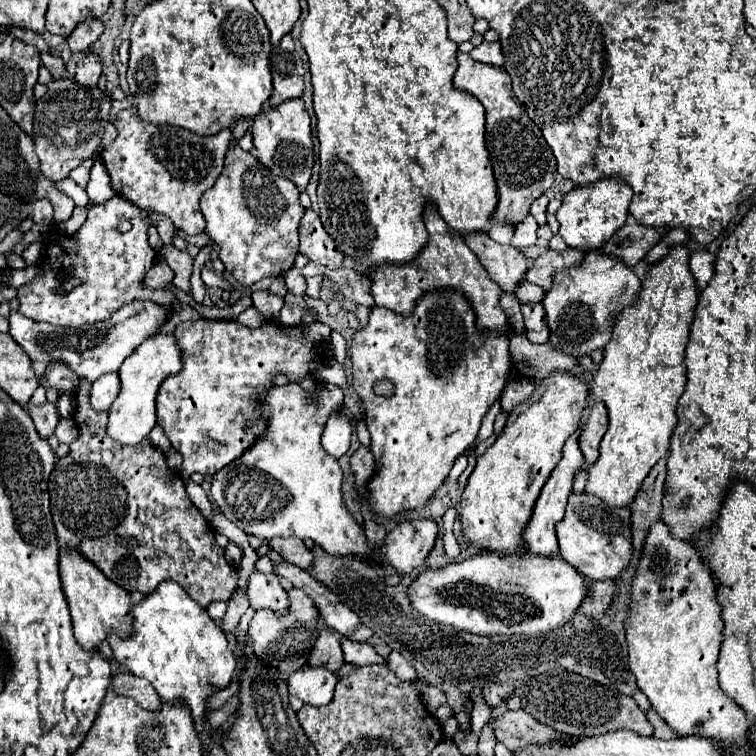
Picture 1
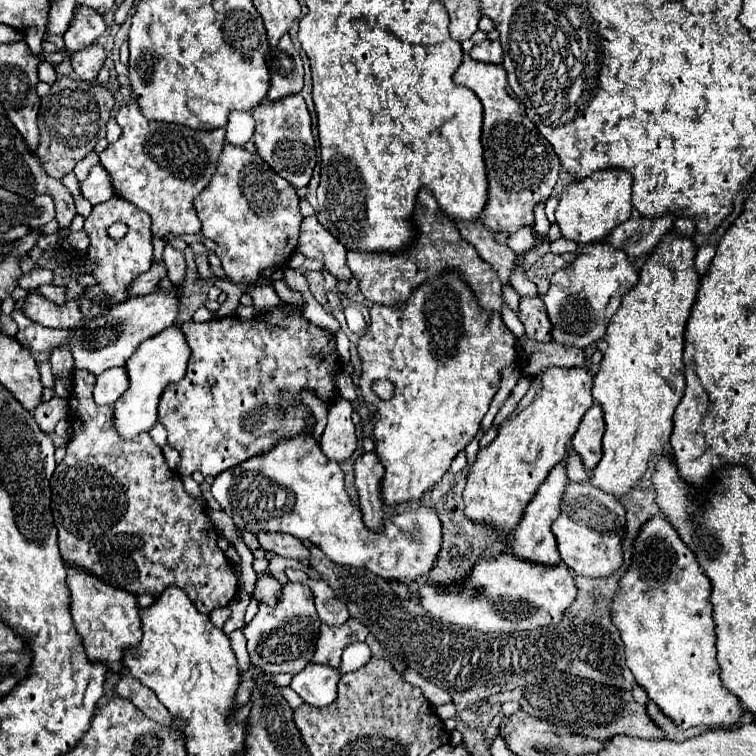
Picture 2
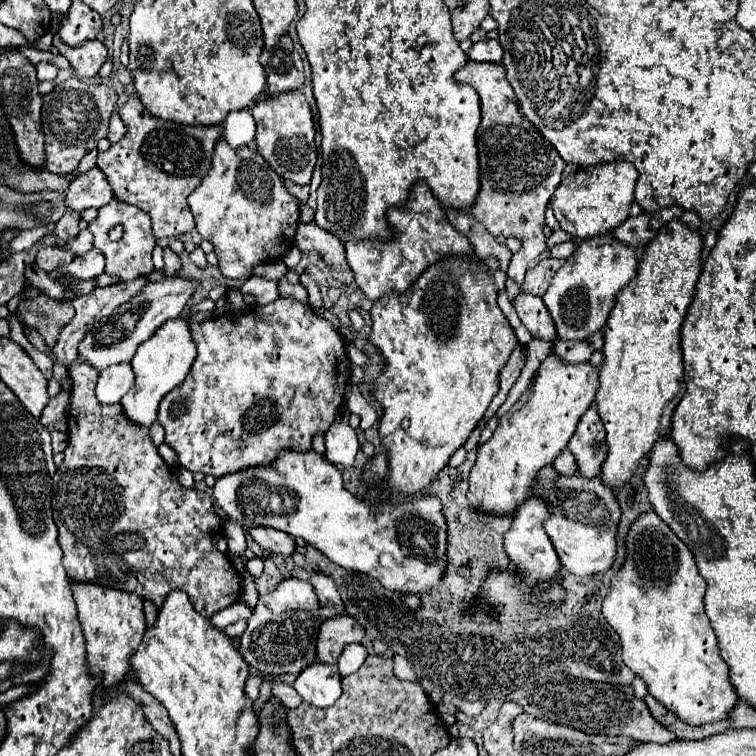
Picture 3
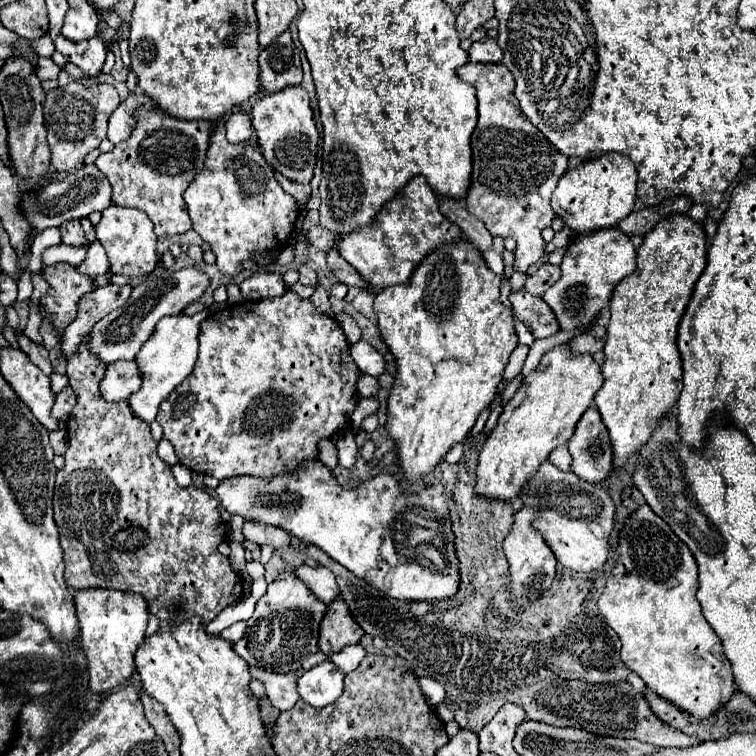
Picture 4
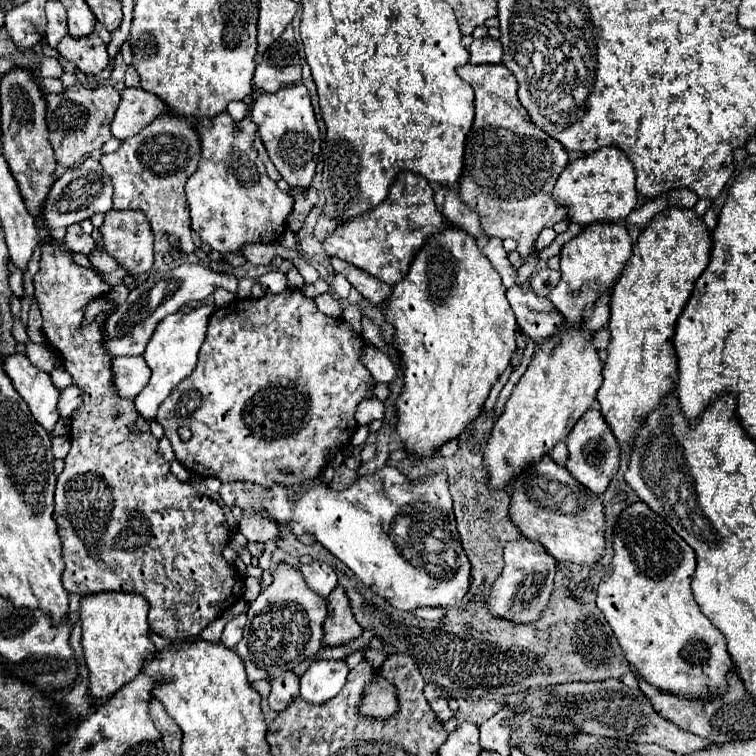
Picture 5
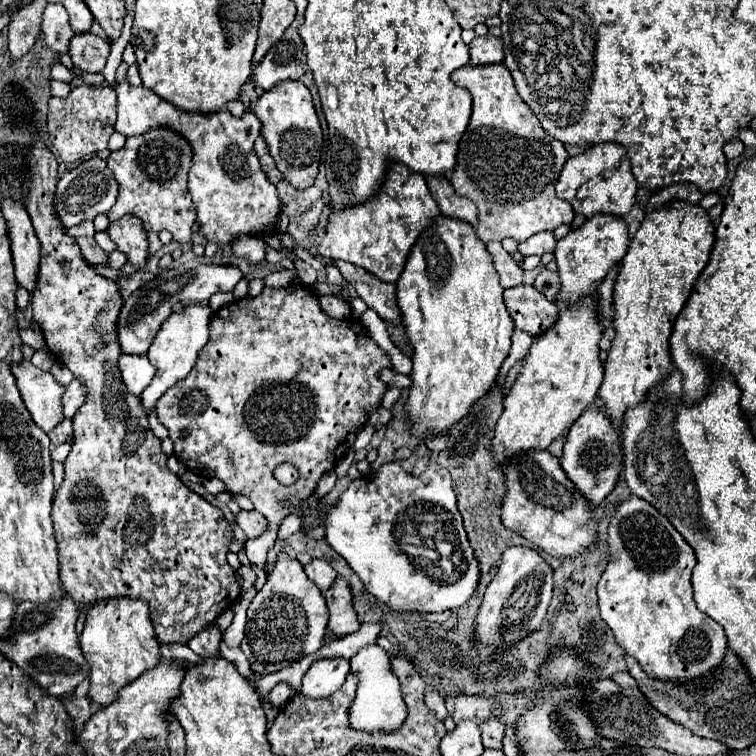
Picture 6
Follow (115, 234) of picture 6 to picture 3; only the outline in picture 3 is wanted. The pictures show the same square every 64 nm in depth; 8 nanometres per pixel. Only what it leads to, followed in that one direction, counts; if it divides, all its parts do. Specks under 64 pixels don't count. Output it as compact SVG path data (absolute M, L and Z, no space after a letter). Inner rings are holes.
M116 198L112 202L108 202L106 206L102 206L98 210L98 216L94 222L88 224L88 230L94 234L94 248L102 250L104 258L106 258L106 268L104 272L108 276L116 276L120 282L130 282L134 278L138 278L144 272L152 272L152 250L156 246L156 238L152 234L152 226L150 226L150 218L148 214L144 214L140 208L126 204L126 202L118 202ZM114 224L122 224L124 226L124 236L118 242L112 242L108 238L108 230Z

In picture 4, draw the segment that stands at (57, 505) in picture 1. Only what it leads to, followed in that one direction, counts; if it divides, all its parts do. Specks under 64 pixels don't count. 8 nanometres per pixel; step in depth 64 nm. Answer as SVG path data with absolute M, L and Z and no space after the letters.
M84 342L72 360L68 360L66 376L76 392L76 406L68 418L66 464L56 474L54 490L54 520L60 528L60 544L66 562L64 580L74 590L114 588L142 594L150 612L160 618L160 626L174 620L174 608L198 614L202 622L208 624L244 594L240 574L236 574L228 558L218 552L218 544L226 538L226 524L220 518L218 500L206 490L194 486L182 488L172 476L170 466L158 458L158 444L150 436L150 426L140 422L140 418L128 410L126 402L110 404L100 398L98 382L104 370L106 366L100 366L100 362L84 350Z

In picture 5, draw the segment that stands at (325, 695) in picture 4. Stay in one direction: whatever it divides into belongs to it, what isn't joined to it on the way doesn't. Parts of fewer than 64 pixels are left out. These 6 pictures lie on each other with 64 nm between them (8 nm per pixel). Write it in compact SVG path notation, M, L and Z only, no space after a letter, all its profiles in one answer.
M316 660L300 678L300 696L310 704L332 700L344 686L348 668L342 660Z

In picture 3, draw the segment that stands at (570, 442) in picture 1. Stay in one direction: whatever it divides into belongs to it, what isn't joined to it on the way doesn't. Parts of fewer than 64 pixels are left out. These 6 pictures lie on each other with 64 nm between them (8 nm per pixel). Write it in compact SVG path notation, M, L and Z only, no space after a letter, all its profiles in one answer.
M536 494L532 498L528 498L514 514L512 520L512 528L508 530L508 534L504 536L504 550L508 554L508 558L514 562L516 570L526 578L526 584L538 584L538 582L546 582L548 578L552 578L560 568L560 560L558 554L552 546L552 540L548 540L548 534L544 530L544 520L550 516L550 508L548 508L548 500L542 494Z

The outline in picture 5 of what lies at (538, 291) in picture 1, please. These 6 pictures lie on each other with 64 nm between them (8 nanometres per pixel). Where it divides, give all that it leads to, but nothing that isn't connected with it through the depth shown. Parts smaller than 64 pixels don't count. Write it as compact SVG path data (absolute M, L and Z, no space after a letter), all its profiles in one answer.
M466 64L460 66L456 72L464 82L468 82L474 88L474 96L476 96L474 100L476 118L466 138L466 156L464 156L466 166L460 178L460 198L466 206L478 212L482 228L489 238L498 237L502 240L512 238L518 244L516 250L520 254L520 260L526 262L538 254L534 242L538 240L542 228L554 226L558 220L566 218L566 210L558 208L552 202L552 188L560 172L568 164L568 154L554 138L550 138L530 122L526 110L522 108L516 96L518 82L504 64L480 64L480 66Z

